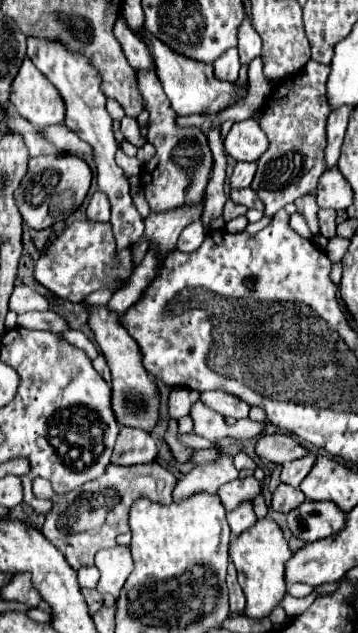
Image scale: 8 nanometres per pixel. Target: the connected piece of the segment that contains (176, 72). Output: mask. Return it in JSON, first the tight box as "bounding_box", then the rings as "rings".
{"bounding_box":[145,31,249,117],"rings":[[[145,31],[145,43],[153,55],[155,67],[157,67],[157,77],[165,89],[165,95],[169,97],[169,103],[173,107],[173,111],[177,115],[205,115],[205,117],[213,117],[217,113],[221,113],[227,107],[233,107],[235,103],[239,103],[241,99],[245,99],[249,85],[235,85],[235,83],[223,83],[219,79],[215,79],[213,75],[213,65],[205,65],[199,61],[191,61],[187,57],[177,55],[175,51],[171,51],[167,45],[163,45],[157,37],[153,37],[149,31]]]}

